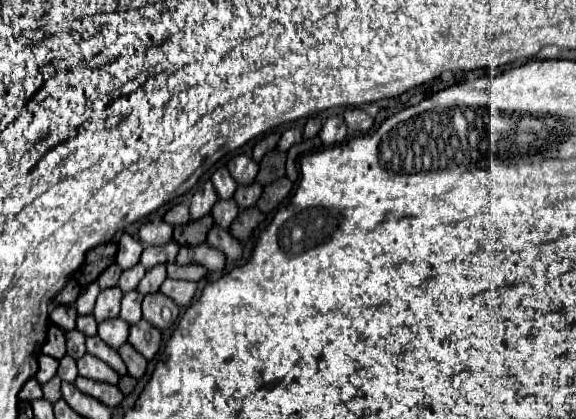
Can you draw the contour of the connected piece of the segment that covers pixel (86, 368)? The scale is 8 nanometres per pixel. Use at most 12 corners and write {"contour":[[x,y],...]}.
{"contour":[[91,354],[77,362],[79,376],[107,382],[119,382],[119,374]]}

